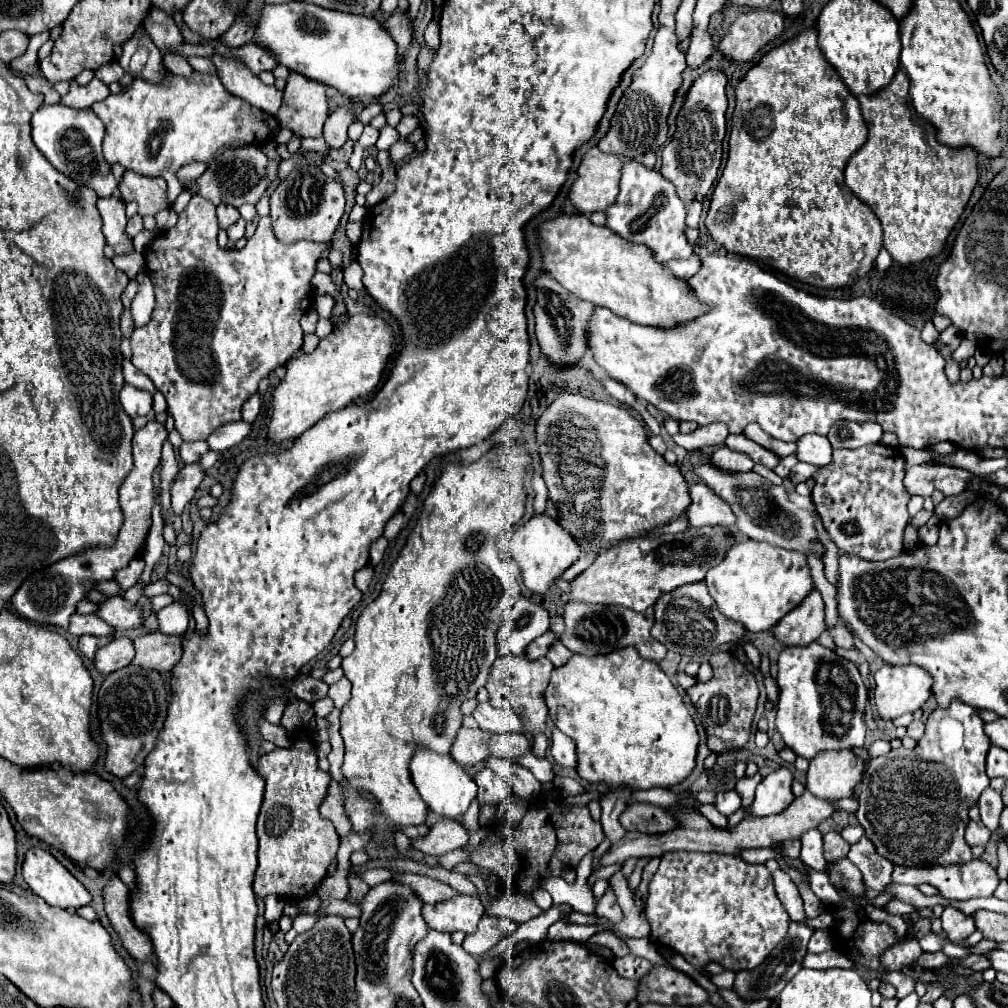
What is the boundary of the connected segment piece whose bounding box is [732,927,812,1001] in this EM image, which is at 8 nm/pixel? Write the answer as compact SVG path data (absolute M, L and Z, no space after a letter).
M798 927L796 941L780 941L776 949L752 971L740 971L736 973L732 989L744 999L744 1001L756 1001L756 999L776 999L778 993L788 985L788 981L802 969L802 959L806 955L806 945L812 935L810 927Z

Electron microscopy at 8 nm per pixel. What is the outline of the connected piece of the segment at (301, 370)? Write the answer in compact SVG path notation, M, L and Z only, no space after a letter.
M354 315L348 327L334 329L320 341L314 353L298 353L286 363L286 377L274 389L268 439L274 443L294 441L326 413L344 409L356 399L366 399L380 383L386 359L392 353L390 325L374 315Z

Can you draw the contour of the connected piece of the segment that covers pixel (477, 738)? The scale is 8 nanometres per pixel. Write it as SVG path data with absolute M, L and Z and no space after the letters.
M462 727L460 733L458 733L456 743L452 745L452 751L450 751L452 757L462 767L472 767L472 765L484 761L490 755L490 751L484 743L484 739L488 735L492 735L492 733L488 733L484 729L466 729L466 727Z

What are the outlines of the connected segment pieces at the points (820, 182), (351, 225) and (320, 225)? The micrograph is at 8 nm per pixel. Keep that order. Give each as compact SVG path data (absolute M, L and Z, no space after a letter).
M806 29L798 37L794 37L792 41L786 41L780 47L772 49L768 55L764 55L760 59L758 65L754 65L748 71L744 81L736 87L736 111L732 115L728 161L726 161L726 167L722 171L722 177L718 179L718 183L712 191L710 211L706 217L708 233L726 251L736 253L736 255L744 255L750 259L768 261L764 265L768 265L770 269L774 269L778 273L784 273L790 279L800 281L800 283L824 287L824 289L838 289L838 287L852 285L856 279L864 277L874 267L874 259L876 259L878 251L882 249L882 225L880 225L878 217L872 213L872 209L868 205L864 205L860 199L856 199L854 193L844 185L844 167L846 167L848 159L866 143L866 137L868 137L868 129L866 129L866 123L862 119L858 99L846 89L846 85L840 81L836 69L832 69L832 65L822 55L822 51L818 47L818 35L814 29Z
M348 222L346 225L346 235L352 245L357 245L361 239L363 225L360 222Z
M294 167L286 179L282 179L270 195L270 217L276 239L282 243L314 241L330 243L338 223L344 215L344 191L338 181L326 177L318 167Z

